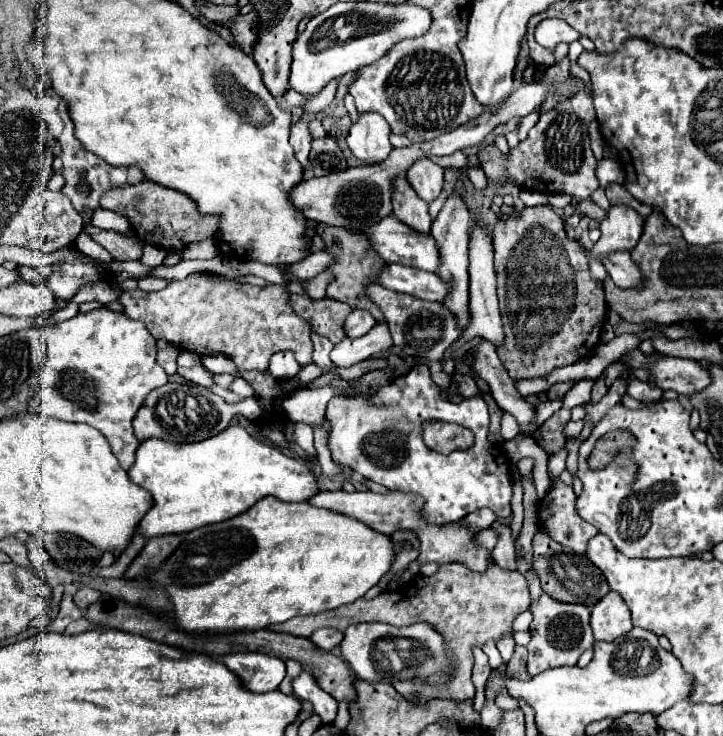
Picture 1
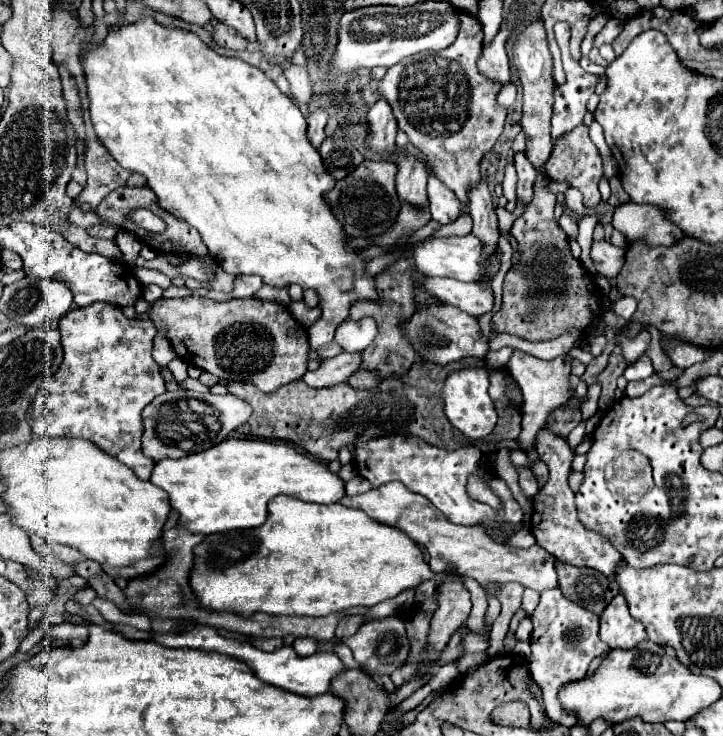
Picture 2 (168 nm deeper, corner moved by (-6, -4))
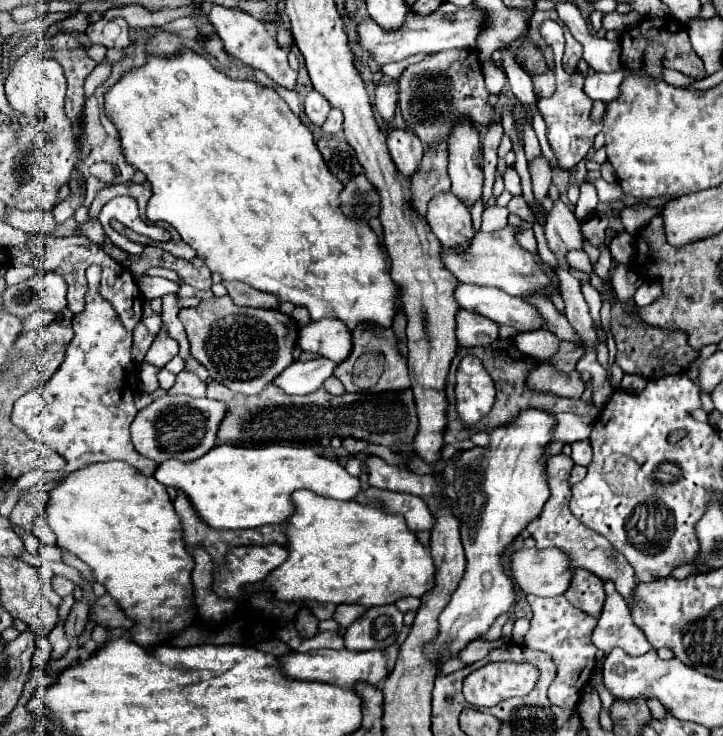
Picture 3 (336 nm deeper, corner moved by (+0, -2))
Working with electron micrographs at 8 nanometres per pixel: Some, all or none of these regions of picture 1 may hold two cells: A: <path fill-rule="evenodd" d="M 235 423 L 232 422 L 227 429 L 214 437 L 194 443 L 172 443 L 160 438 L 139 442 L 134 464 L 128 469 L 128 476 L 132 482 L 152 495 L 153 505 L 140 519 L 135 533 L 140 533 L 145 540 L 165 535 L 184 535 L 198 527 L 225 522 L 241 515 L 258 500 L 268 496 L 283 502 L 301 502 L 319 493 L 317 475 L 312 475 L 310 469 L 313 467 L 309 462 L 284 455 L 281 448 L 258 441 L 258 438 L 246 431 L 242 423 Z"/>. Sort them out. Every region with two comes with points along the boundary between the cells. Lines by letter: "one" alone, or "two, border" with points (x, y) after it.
A: one

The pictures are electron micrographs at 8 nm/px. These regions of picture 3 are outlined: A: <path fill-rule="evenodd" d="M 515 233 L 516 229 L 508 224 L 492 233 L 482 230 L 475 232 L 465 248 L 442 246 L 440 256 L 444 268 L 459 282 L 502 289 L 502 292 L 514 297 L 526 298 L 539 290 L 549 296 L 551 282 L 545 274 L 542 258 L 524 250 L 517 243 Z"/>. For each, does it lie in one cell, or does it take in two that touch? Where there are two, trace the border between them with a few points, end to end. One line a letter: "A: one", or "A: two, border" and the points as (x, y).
A: one

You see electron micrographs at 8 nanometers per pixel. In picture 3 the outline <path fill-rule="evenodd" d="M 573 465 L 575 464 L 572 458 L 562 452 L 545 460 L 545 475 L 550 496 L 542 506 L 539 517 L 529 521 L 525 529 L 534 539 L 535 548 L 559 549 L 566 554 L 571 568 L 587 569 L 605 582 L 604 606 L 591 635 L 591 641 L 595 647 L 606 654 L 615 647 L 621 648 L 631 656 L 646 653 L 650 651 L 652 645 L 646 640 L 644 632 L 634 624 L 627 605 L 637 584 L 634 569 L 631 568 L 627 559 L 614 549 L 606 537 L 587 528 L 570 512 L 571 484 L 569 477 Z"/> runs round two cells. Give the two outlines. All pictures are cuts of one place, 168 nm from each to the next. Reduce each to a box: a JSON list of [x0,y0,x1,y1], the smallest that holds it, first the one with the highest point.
[[525,452,637,601],[591,581,652,656]]

